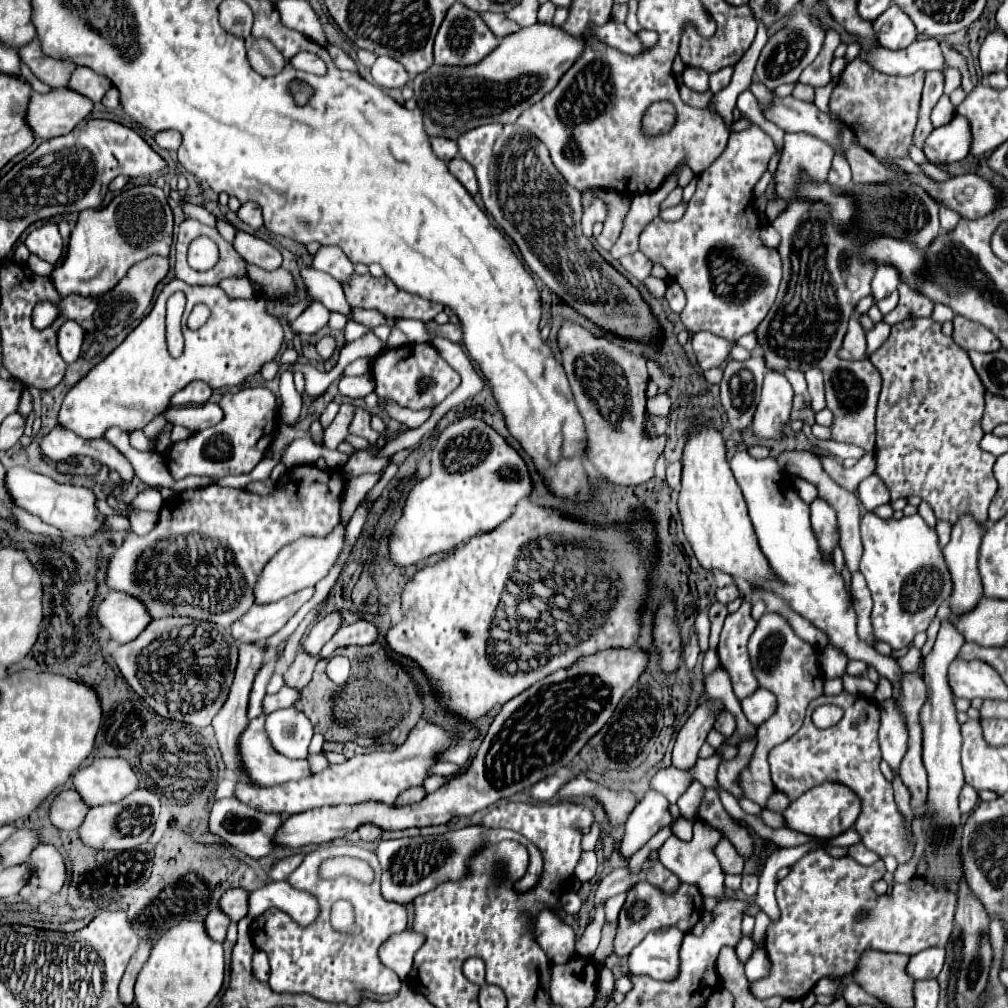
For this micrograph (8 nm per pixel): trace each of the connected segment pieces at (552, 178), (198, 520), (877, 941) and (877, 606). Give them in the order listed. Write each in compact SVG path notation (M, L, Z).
M488 124L488 126L480 126L480 128L464 132L458 138L458 152L476 170L476 178L480 184L480 194L482 194L486 212L492 214L492 218L518 244L528 268L534 274L538 274L538 278L552 292L556 292L564 302L574 306L580 314L584 314L594 324L602 326L604 330L612 330L618 336L626 336L626 338L640 340L640 342L658 340L660 336L658 322L652 316L650 308L642 302L642 296L638 294L638 290L624 276L620 276L592 248L592 240L582 234L580 192L576 192L576 188L572 188L566 180L562 180L560 172L556 172L554 164L550 162L548 150L544 148L544 144L540 144L540 140L536 140L528 130L516 124Z
M302 464L286 470L268 496L218 484L174 494L164 502L160 520L150 534L136 536L130 532L124 544L110 556L108 586L144 600L152 612L152 618L190 616L228 628L254 604L254 586L260 572L270 562L274 552L280 550L280 546L304 534L326 536L340 522L344 490L346 480L342 470Z
M810 850L806 856L802 856L790 868L790 874L776 886L780 918L776 922L770 922L764 940L764 948L770 958L770 974L752 982L752 994L756 998L782 996L786 1000L800 1000L808 992L812 992L818 980L850 974L856 968L856 962L868 950L914 956L916 952L922 952L926 948L946 948L954 926L956 896L950 892L936 892L936 888L932 888L932 884L928 884L920 876L914 876L902 886L894 886L892 894L878 896L872 890L872 884L882 878L884 872L886 868L882 860L872 866L862 866L850 856L834 858L826 850Z
M872 512L862 518L860 530L864 544L860 572L864 574L874 600L874 636L894 650L902 650L912 644L918 632L924 632L930 626L938 606L952 592L936 530L928 528L918 514L904 516L902 520L882 520Z

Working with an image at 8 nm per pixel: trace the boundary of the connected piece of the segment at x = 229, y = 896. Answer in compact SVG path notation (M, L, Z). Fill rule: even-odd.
M238 886L238 888L230 888L220 898L220 908L232 918L232 922L238 922L248 914L248 894L250 892L246 888Z

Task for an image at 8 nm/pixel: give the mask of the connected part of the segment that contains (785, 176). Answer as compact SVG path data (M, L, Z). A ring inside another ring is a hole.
M786 134L782 160L774 174L776 196L784 200L794 200L794 190L798 190L796 186L800 186L798 178L802 170L812 182L824 184L824 180L828 178L832 156L834 150L814 136Z

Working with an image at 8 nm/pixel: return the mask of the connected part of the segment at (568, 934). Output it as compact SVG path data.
M548 908L538 914L533 932L552 964L564 964L574 956L574 930Z

